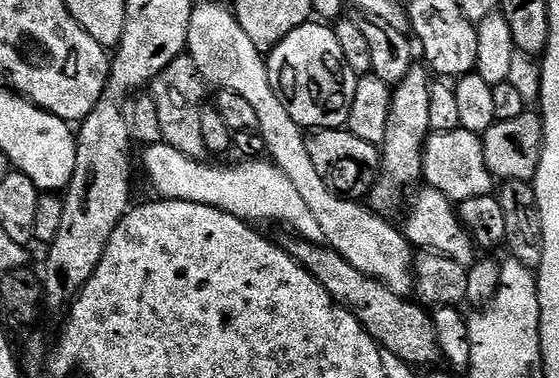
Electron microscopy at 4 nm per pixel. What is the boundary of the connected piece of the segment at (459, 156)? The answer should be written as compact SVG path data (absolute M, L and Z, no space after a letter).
M434 131L427 138L422 152L422 173L433 190L438 191L451 201L461 201L489 195L495 190L496 179L486 168L482 140L470 131Z

